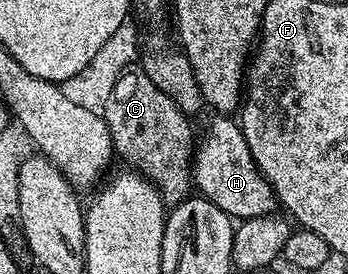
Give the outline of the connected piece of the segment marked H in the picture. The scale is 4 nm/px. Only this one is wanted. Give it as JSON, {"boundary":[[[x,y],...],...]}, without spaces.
{"boundary":[[[213,116],[205,135],[200,135],[193,156],[193,185],[200,197],[213,202],[234,220],[267,217],[279,206],[271,184],[259,172],[251,148],[247,148],[240,125],[229,116]]]}

